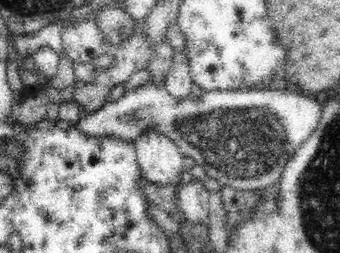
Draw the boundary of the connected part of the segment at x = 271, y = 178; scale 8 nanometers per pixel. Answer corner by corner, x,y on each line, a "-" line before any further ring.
148,82
137,89
126,91
118,101
107,102
103,109
84,115
76,126
85,135
115,136
133,143
139,134
155,126
179,146
179,152
185,158
193,158
197,165
203,167
207,179
215,179
220,185
225,184
238,190
251,191
275,185
281,178
290,155
315,131
323,109
324,105
315,97
307,96
295,88
215,90
203,92
199,99
188,96
179,100
173,98
165,86
158,87
155,83

